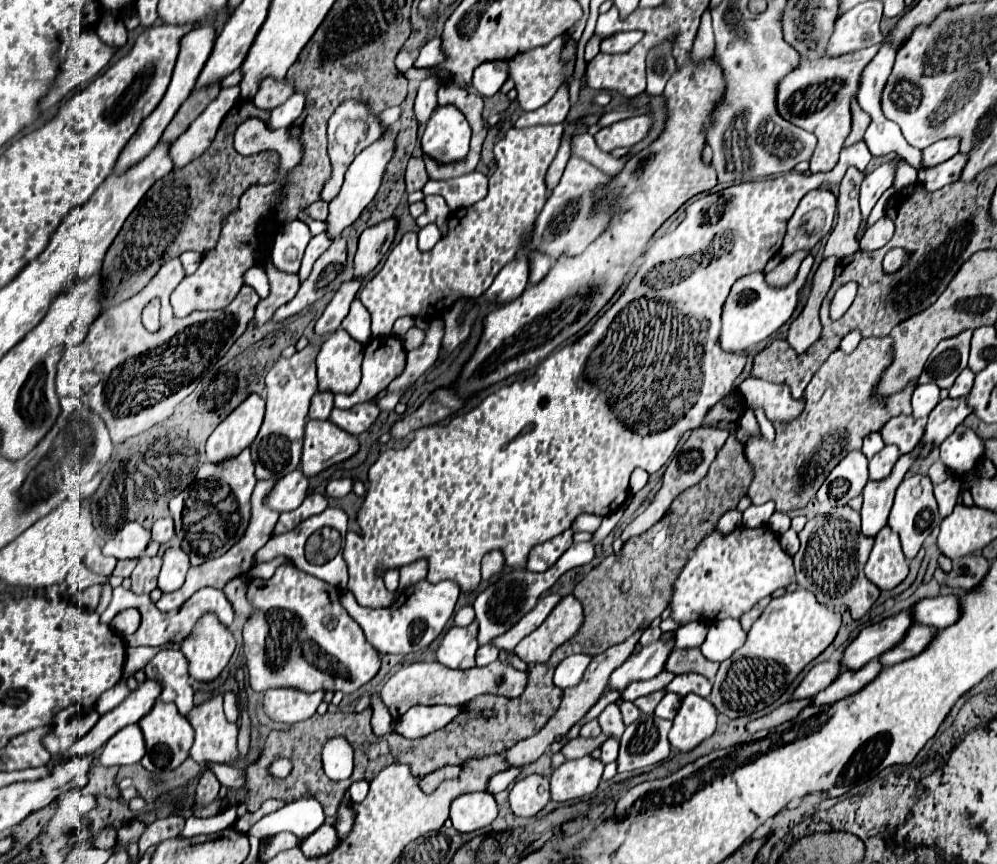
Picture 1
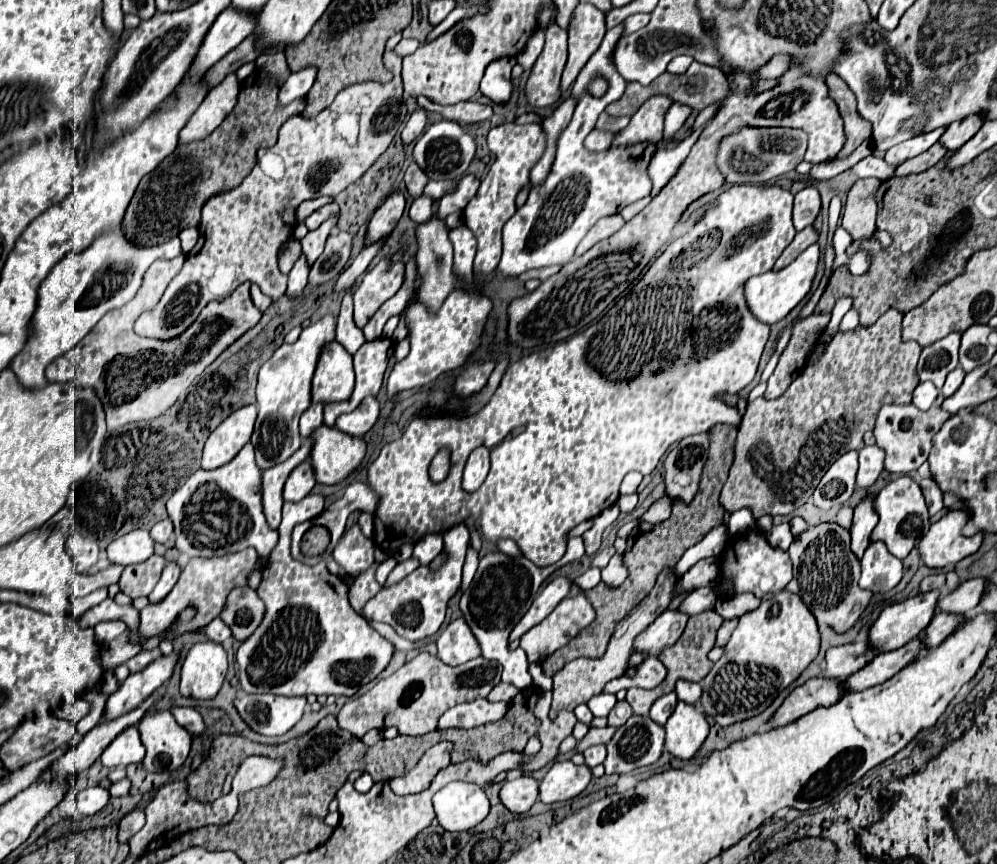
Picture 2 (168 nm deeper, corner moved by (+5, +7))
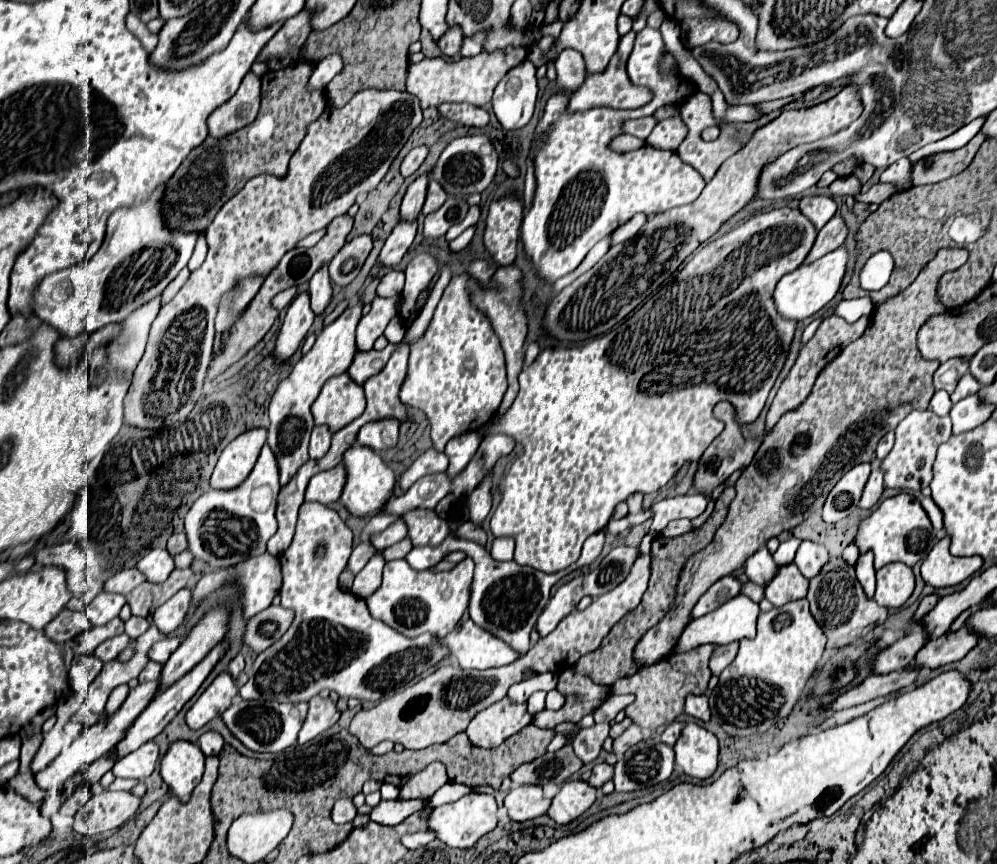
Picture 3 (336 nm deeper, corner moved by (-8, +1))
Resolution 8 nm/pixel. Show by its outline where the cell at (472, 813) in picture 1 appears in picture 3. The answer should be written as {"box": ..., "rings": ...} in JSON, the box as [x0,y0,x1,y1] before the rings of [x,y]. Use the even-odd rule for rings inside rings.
{"box":[429,792,497,848],"rings":[[[471,792],[463,798],[459,798],[457,802],[437,806],[433,810],[433,816],[429,822],[431,822],[429,828],[437,834],[437,838],[441,838],[451,848],[471,848],[481,836],[485,836],[487,832],[491,832],[497,826],[497,802],[491,794]]]}

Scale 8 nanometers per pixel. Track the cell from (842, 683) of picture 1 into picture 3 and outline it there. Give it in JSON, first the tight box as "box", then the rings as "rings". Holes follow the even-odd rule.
{"box":[911,628,981,670],"rings":[[[959,628],[957,632],[947,632],[937,640],[929,640],[917,652],[911,666],[917,670],[921,668],[933,670],[933,668],[941,668],[945,664],[957,662],[969,652],[969,648],[973,648],[973,644],[977,644],[977,640],[981,640],[981,636],[975,636],[967,628]]]}

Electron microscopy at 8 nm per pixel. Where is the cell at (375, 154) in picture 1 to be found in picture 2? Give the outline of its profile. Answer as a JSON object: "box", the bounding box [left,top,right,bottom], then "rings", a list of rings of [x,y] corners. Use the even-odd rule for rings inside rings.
{"box":[300,218,338,266],"rings":[[[328,218],[318,230],[308,232],[308,234],[300,240],[308,266],[312,266],[312,262],[316,262],[316,258],[322,254],[324,244],[326,244],[326,238],[328,238],[330,230],[336,226],[336,222],[338,222],[338,218]]]}

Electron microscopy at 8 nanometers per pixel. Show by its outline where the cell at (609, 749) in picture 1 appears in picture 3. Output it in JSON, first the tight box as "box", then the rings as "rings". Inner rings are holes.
{"box":[589,762,613,788],"rings":[[[601,762],[601,764],[595,764],[589,782],[591,782],[595,788],[599,788],[599,786],[603,786],[607,780],[611,780],[611,778],[613,778],[613,766],[607,764],[607,762]]]}

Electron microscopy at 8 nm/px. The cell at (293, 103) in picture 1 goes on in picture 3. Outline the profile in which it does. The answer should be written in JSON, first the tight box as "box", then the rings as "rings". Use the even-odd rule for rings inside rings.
{"box":[307,54,343,90],"rings":[[[331,54],[321,62],[317,62],[307,84],[309,90],[325,90],[325,86],[341,72],[341,68],[343,68],[343,62],[341,62],[341,56],[337,54]]]}

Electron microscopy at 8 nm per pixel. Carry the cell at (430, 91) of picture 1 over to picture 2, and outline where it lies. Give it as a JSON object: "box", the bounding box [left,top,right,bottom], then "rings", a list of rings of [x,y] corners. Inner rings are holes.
{"box":[402,108,426,146],"rings":[[[418,108],[406,122],[404,130],[402,130],[402,144],[408,146],[412,144],[422,132],[424,132],[424,126],[426,126],[426,112],[422,108]]]}

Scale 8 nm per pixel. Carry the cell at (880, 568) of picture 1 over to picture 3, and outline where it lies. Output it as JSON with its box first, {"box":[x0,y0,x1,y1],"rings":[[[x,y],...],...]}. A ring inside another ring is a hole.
{"box":[873,562,915,608],"rings":[[[893,562],[877,570],[877,590],[873,598],[879,606],[899,608],[909,600],[913,588],[915,588],[913,570],[907,564]]]}

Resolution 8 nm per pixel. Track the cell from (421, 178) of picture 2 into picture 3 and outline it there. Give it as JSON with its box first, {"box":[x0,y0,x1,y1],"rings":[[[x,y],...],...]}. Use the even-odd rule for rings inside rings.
{"box":[423,180,447,214],"rings":[[[429,180],[429,188],[427,188],[427,198],[425,198],[425,206],[423,206],[423,214],[429,214],[433,210],[437,210],[443,202],[447,200],[447,192],[437,184],[437,180]]]}

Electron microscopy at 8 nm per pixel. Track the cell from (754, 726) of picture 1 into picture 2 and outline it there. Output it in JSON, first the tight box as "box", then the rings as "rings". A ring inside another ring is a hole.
{"box":[772,678,846,726],"rings":[[[812,678],[804,686],[798,686],[790,692],[790,696],[784,700],[784,704],[776,710],[772,722],[776,726],[784,726],[788,722],[794,722],[796,718],[802,718],[802,714],[808,714],[820,706],[832,706],[836,704],[846,690],[840,686],[840,680],[832,678]]]}

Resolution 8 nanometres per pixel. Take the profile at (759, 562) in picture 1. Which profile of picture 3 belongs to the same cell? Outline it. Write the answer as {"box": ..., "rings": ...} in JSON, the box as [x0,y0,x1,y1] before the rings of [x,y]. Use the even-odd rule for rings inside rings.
{"box":[765,562,809,606],"rings":[[[791,562],[779,568],[775,578],[765,586],[765,598],[773,606],[783,606],[789,600],[805,598],[809,580],[799,572],[799,568]]]}

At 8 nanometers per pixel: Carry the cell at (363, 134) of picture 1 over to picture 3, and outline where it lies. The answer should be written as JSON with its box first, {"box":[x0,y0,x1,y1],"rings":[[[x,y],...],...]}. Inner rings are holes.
{"box":[125,90,423,428],"rings":[[[361,90],[341,110],[325,108],[325,112],[311,124],[301,146],[295,150],[289,162],[289,170],[283,178],[261,174],[251,178],[245,188],[223,204],[211,226],[205,230],[209,252],[201,268],[191,272],[185,286],[177,296],[165,304],[151,324],[145,354],[135,370],[133,392],[125,396],[125,422],[141,428],[163,428],[175,422],[183,422],[195,402],[199,400],[205,370],[211,360],[215,340],[215,316],[221,296],[231,292],[241,280],[253,276],[267,276],[283,258],[283,254],[297,246],[307,234],[323,230],[335,216],[345,214],[361,192],[371,192],[383,180],[391,162],[409,140],[411,132],[423,122],[417,96],[399,90]]]}

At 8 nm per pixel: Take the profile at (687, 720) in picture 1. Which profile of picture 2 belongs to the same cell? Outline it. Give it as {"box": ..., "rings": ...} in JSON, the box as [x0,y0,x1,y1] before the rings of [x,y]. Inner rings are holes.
{"box":[664,702,708,760],"rings":[[[678,702],[676,710],[668,718],[664,748],[680,760],[690,760],[700,750],[708,736],[708,722],[704,714],[696,712],[694,706]]]}

